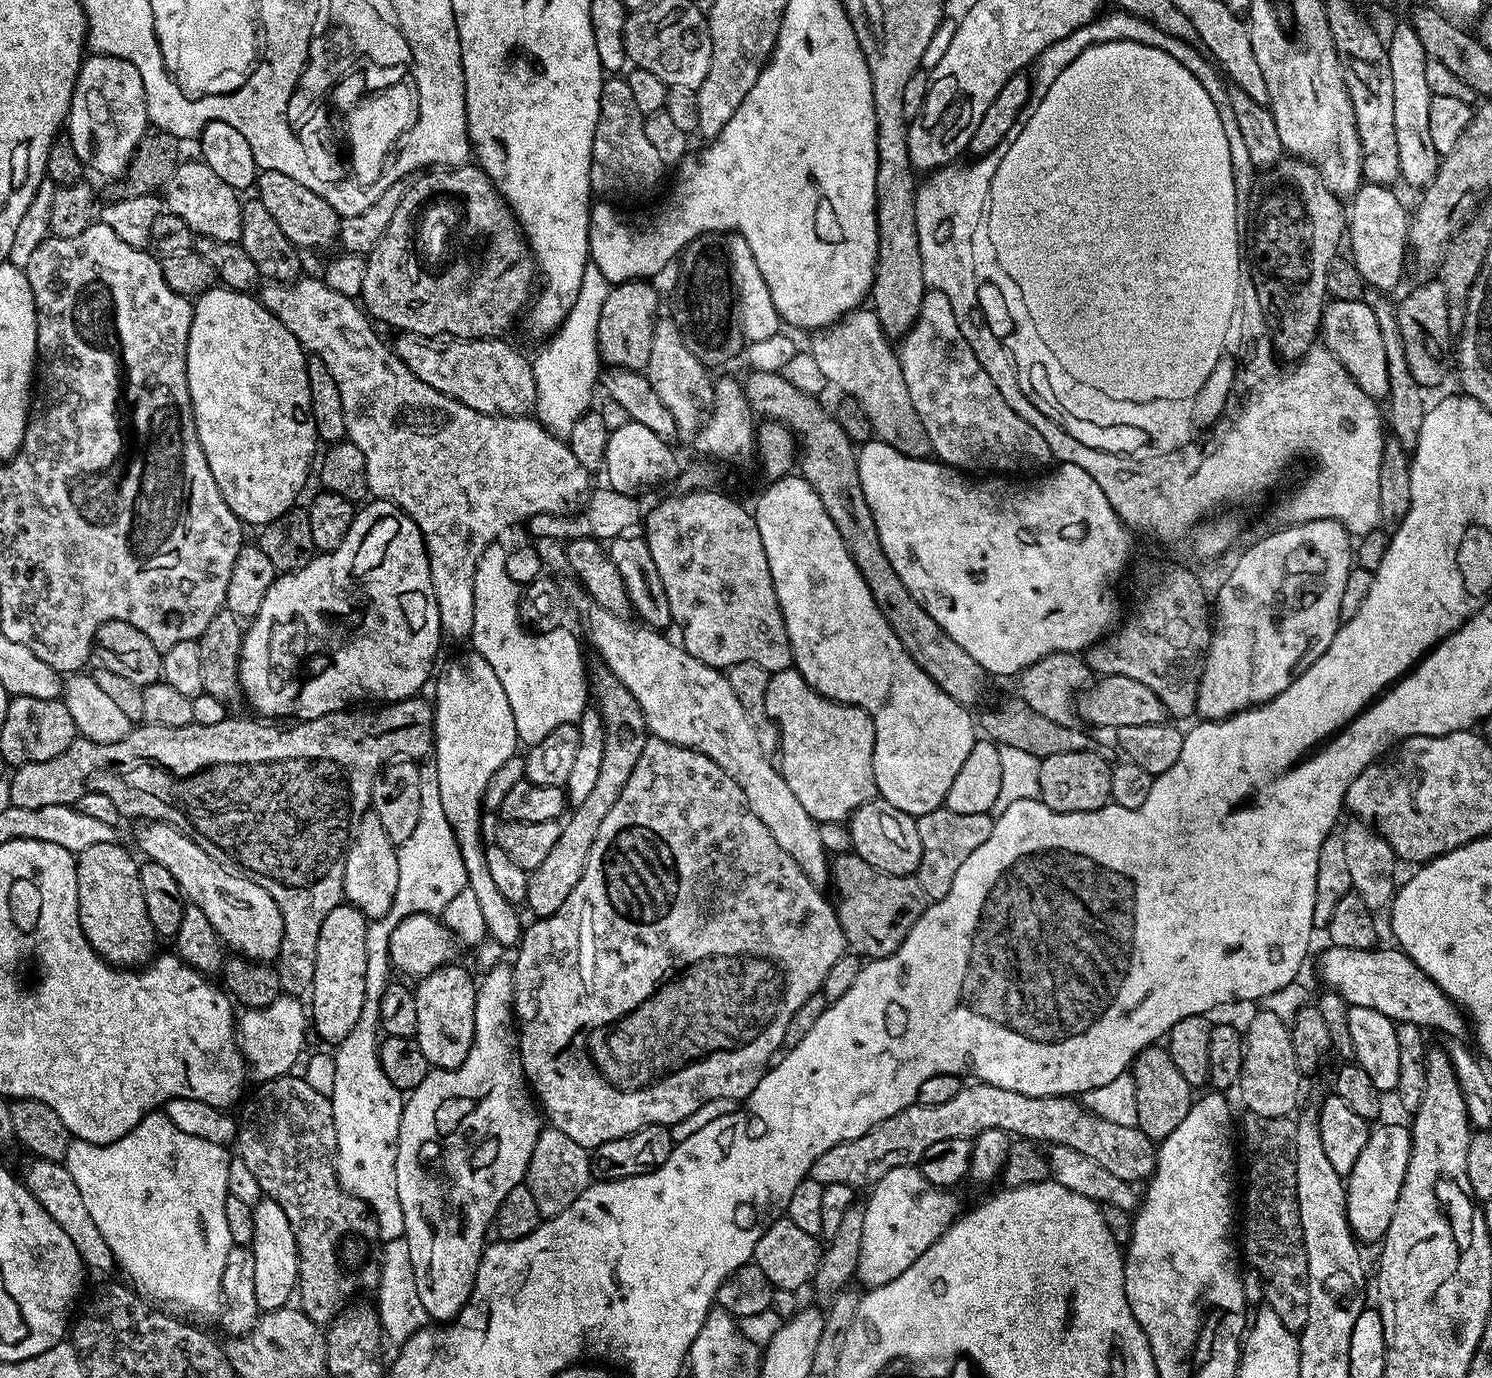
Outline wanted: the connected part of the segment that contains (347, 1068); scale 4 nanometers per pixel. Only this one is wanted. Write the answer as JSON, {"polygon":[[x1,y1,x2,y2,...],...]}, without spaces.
{"polygon":[[435,763,420,764,420,785,422,786,422,811,418,813,418,826,414,826,414,834,406,838,404,844,396,849,398,858,398,894,394,894,394,906,381,920,369,923,366,934,366,998,362,1006,362,1014,358,1014,358,1022,344,1040,335,1045,334,1055,334,1090,330,1097,334,1126,336,1127,336,1177,340,1184,352,1196,358,1197,362,1203,371,1208,379,1224,381,1241,385,1243,403,1237,405,1230,405,1215,402,1214,402,1202,398,1202,398,1182,396,1181,396,1155,398,1154,398,1126,402,1122,405,1093,386,1078,380,1065,380,1040,376,1032,380,1028,380,999,390,982,390,961,388,947,394,930,407,916,414,914,443,913,458,890,468,887,466,867,463,866,462,853,455,840,454,830,442,810,441,795,438,786,438,770]]}

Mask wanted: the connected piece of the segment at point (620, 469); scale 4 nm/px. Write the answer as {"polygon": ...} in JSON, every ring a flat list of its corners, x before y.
{"polygon":[[629,422,626,426,618,426,618,430,608,433,606,442,606,458,603,471,608,472,607,487,627,496,639,497,647,488,656,488,667,480,675,481,682,471,682,464,676,461,676,452,671,443,665,442,650,430,650,426,642,426]]}

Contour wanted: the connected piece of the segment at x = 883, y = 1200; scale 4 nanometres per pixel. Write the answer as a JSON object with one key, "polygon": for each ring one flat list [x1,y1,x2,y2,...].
{"polygon":[[897,1170,886,1174,878,1186,871,1189,872,1197,864,1204,864,1225,862,1226,862,1248,856,1266,855,1279,864,1283,865,1289,877,1288,886,1282,894,1282,906,1266,910,1266,947,1230,957,1219,956,1200,951,1191,931,1187,918,1170]]}

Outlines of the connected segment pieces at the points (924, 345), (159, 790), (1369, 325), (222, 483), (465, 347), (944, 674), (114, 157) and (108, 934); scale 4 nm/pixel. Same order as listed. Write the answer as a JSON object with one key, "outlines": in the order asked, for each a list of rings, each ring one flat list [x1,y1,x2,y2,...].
{"outlines":[[[925,291,912,329,899,341,898,355,902,378,906,378,906,390,910,390,910,402,914,402,914,410,930,438,935,459,940,463,957,470,977,468,980,474,1036,474,1057,463,1054,450,1050,450,1045,435,1039,432,1030,417,1002,398,998,386,994,386,994,378,986,374,982,362,978,362,976,351,970,350,970,342,962,338,958,318,954,318,950,300,944,294]],[[409,698,406,700,397,700,395,702,384,702,379,706,372,706,369,712,356,712,360,710,345,710,342,712,331,712,325,716,319,716,313,720,302,720,293,723,293,728,284,728,279,732,276,728,271,728,271,723,261,722,256,720,232,720,232,718,225,718,222,722,214,722,213,724,198,724,190,723,181,728,175,728,174,726,154,726,153,724,141,723,139,726,133,727,130,734,126,734,126,738,122,738,118,742,90,742,83,738,77,738,74,742,70,742,70,746,66,746,66,750,62,750,62,754,58,754,54,758,46,758,46,762,30,762,29,764,19,765,15,769,16,772,13,776,10,776,8,785,10,786,10,805,14,808,22,808,28,810,36,810,38,806,56,806,58,804,70,804,75,805,78,798,82,798,82,794,87,792,97,792,98,794,106,794,106,796,114,801,114,806,118,806,121,817,128,818,128,816,136,816,132,818,139,818,140,820,161,820,166,822,170,826,174,826,182,834,186,834,186,838,193,840,198,846,202,846,202,850,206,850,206,854,210,854,210,858,214,858,218,862,228,865,234,872,240,873,240,875,250,878,254,882,258,882,258,886,262,886,262,890,266,890,270,894,270,898,274,898,274,902,278,902,278,910,282,914,282,926,284,927,284,933,282,934,282,942,280,943,280,955,276,957,274,966,278,970,278,978,280,979,280,990,285,996,294,996,297,998,304,998,312,991,312,983,314,982,314,961,318,958,318,930,322,930,322,922,326,919,326,914,330,914,330,910,334,910,334,906,338,906,344,900,344,871,346,870,346,854,348,853,348,847,352,844,352,837,356,834,356,827,362,822,364,813,369,811,372,802,372,787,376,781,376,777,379,776,381,768,385,764,395,761,397,758,403,758,405,760,411,760,413,762,420,762,425,759,424,756,433,751,434,748,434,729,433,724,435,722,434,708,431,703,428,704,421,698]],[[1329,299,1324,306,1322,340,1350,374,1350,378,1354,378,1354,382,1358,382,1358,386,1366,390,1366,394,1370,394,1377,402,1387,397,1387,362,1382,344,1382,330,1378,330,1378,320,1374,318,1371,303,1364,300]],[[213,286,208,291,195,297,190,322,190,338,186,346,186,378,190,386,190,402,194,414,194,426,198,430,198,442,206,454,206,462,210,462,210,474,214,474,214,482,218,482,218,490,222,490,222,498,226,498,226,506,234,510,234,514,245,525,263,526,268,521,292,511,297,503,296,495,300,487,308,480,308,467,313,467,318,456,316,427,310,410,310,386,308,385,308,362,304,347,266,310,255,295,247,292,236,292,232,288]],[[400,332,394,351,397,358,426,386,434,386,442,394,491,416,528,416,536,407,536,380,529,357,507,344,507,339,458,340,442,336,423,336,417,332]],[[754,372,747,373,748,381,743,381,744,393,748,396,748,402,761,417,773,418,791,427,802,447,802,455,798,460,799,475,804,481,822,498,822,506,826,514,838,526,838,534,842,534,842,542,846,542,846,550,850,550,850,558,854,558,854,566,858,566,858,574,866,578,866,586,870,586,870,594,874,594,874,602,878,602,878,610,890,622,890,630,898,634,898,642,906,646,906,654,930,674,930,678,954,702,965,706,971,704,984,692,984,680,986,673,984,667,954,638,950,638,922,610,922,606,906,590,904,580,898,578,894,572,894,566,890,566,890,558,886,558,886,550,882,550,882,541,878,538,878,526,874,526,874,514,870,514,870,506,866,506,866,494,862,494,862,478,858,478,858,452,854,443,844,428,838,424,833,413,824,409,821,402,815,396,807,396,802,390,790,386,784,376,778,372]],[[89,55,80,64,78,78,72,95,72,110,66,121,66,135,74,146,74,154,78,154,85,169,97,172,100,176,114,176,120,178,125,175,128,164,135,154,139,140,150,127,146,94,149,89,144,85,145,73,134,62,126,62,122,58,113,56]],[[98,842,98,846,90,846,76,856,78,918,88,943,105,960,116,966,144,966,157,955,158,937,154,926,150,926,150,914,146,914,146,898,142,898,142,882,138,880,140,864,122,845]]]}

